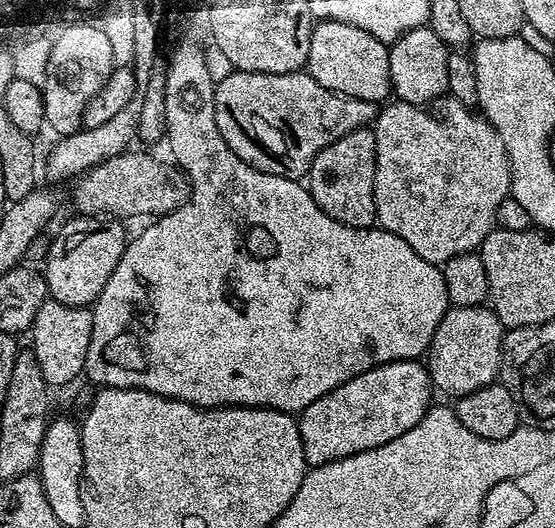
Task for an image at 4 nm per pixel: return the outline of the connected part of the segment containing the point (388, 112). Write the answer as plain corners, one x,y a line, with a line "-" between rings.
389,102
378,111
373,128
377,139
377,224
386,232
403,238
419,258
438,266
465,252
477,252
483,238
487,238
497,224
499,206
511,196
509,159
503,138
484,116
472,116
469,110
457,111
461,112
453,112
446,120
440,120
416,104

